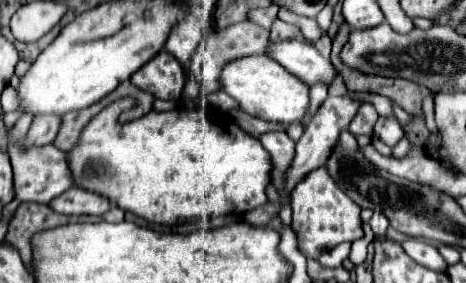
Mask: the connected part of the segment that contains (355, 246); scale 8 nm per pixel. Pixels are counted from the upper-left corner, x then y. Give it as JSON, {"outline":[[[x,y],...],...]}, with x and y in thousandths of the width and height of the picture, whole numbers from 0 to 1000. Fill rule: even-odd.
{"outline":[[[779,788],[777,809],[781,816],[781,834],[755,859],[747,908],[762,940],[777,933],[783,922],[788,905],[788,873],[794,862],[796,845],[803,845],[803,830],[790,788]]]}

